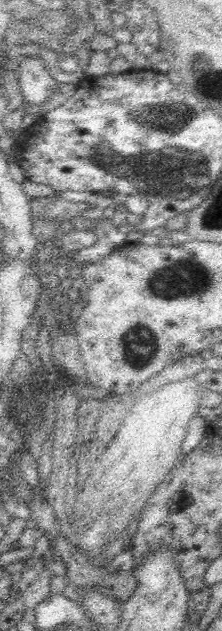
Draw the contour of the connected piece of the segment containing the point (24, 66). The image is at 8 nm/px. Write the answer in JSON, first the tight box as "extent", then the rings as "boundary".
{"extent":[17,57,58,104],"boundary":[[[23,57],[19,61],[17,80],[24,93],[24,99],[32,104],[42,104],[58,89],[58,82],[48,72],[47,66],[39,57]]]}

